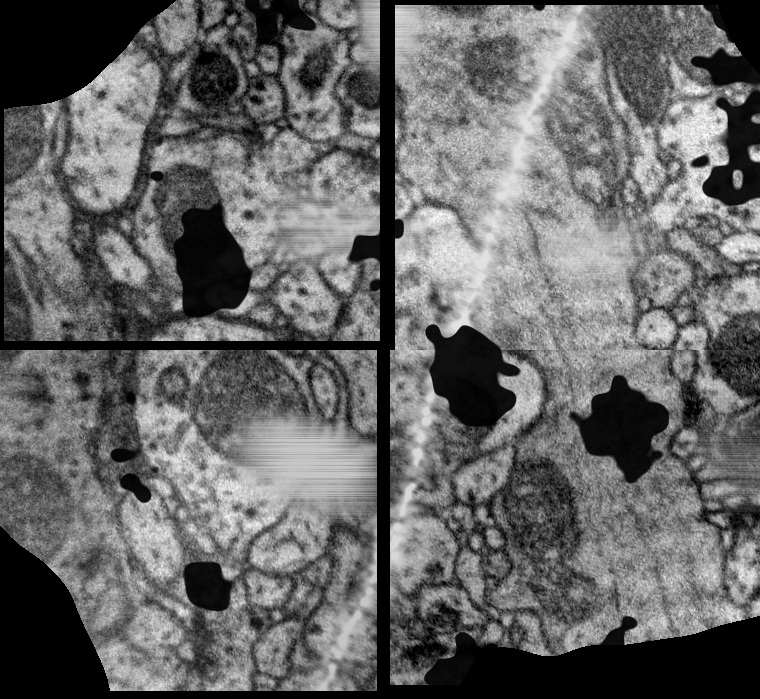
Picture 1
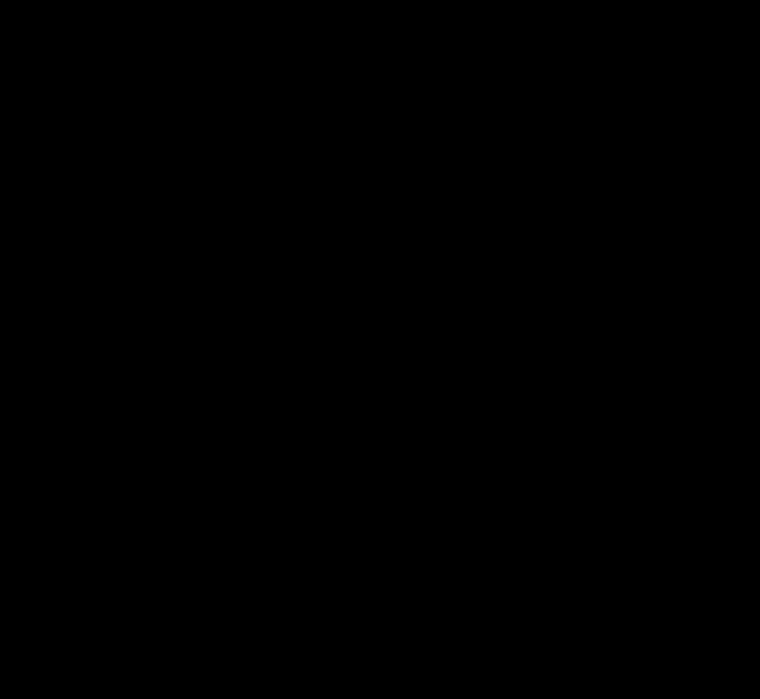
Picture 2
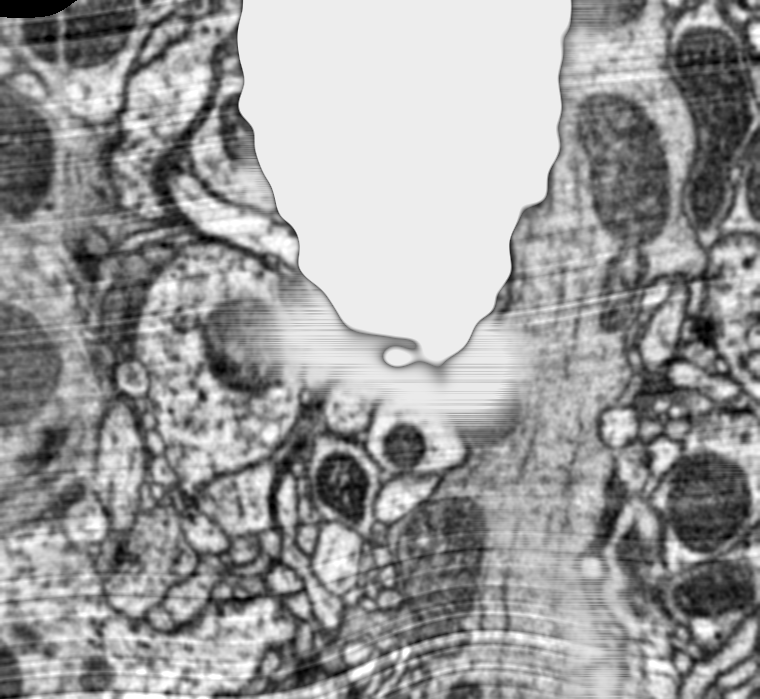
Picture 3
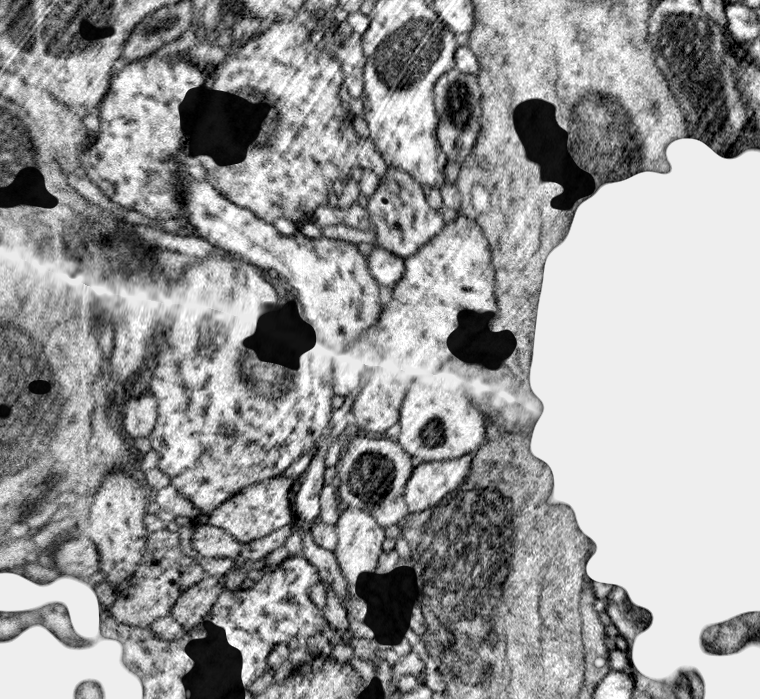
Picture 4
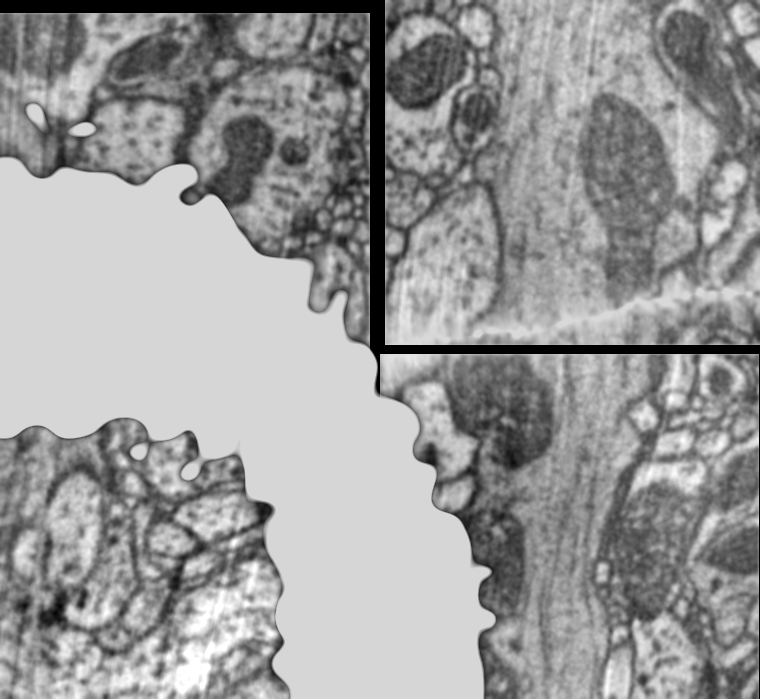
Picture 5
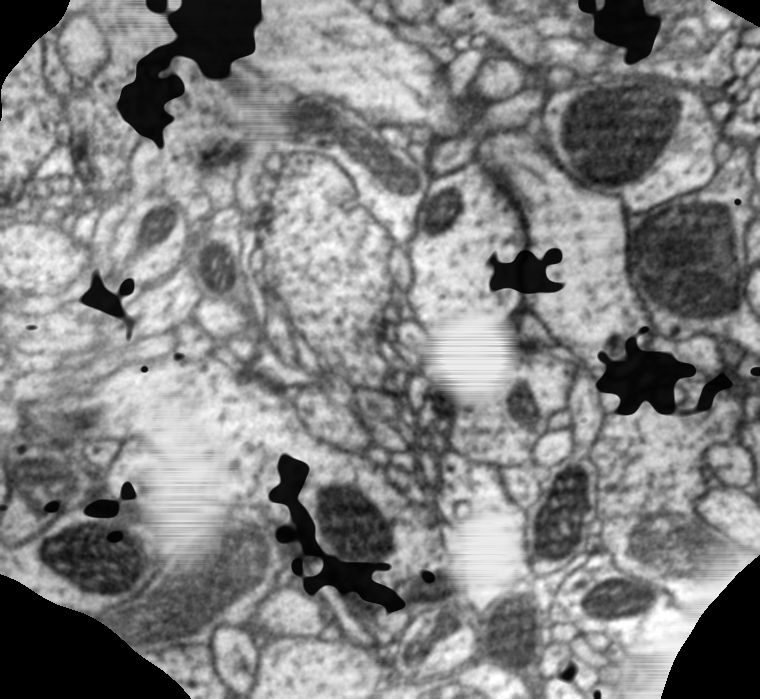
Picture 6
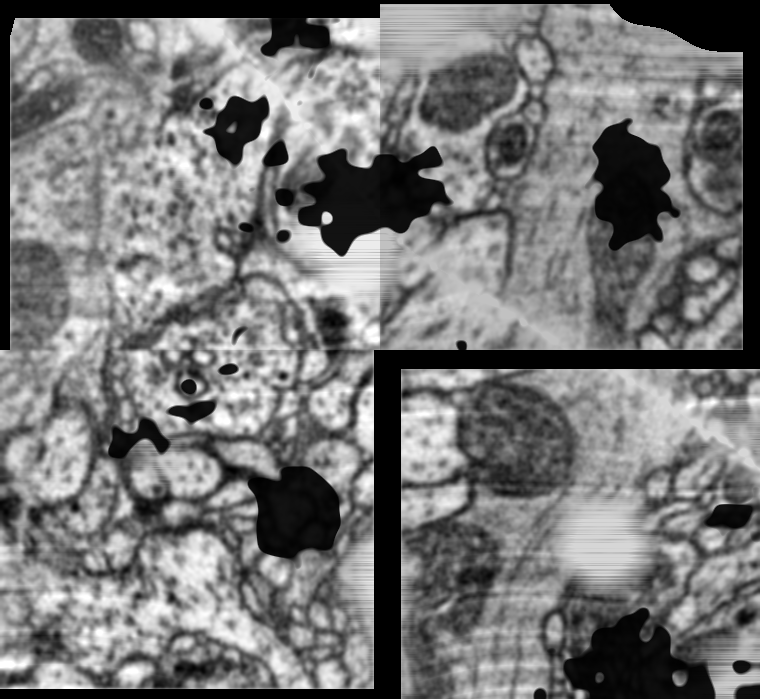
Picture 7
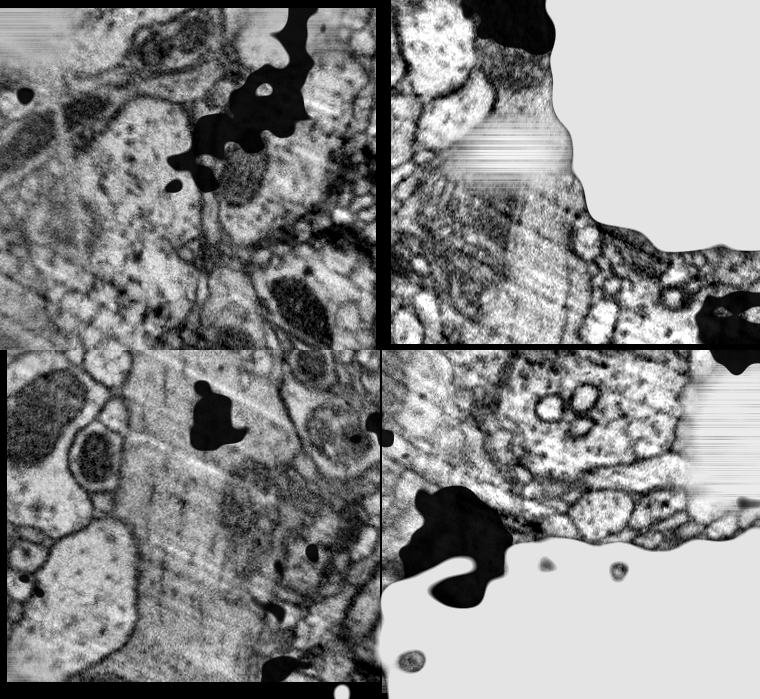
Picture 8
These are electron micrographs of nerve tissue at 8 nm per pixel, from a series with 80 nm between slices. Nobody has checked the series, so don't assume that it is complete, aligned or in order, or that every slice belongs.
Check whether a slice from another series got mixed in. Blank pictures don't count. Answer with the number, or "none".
6

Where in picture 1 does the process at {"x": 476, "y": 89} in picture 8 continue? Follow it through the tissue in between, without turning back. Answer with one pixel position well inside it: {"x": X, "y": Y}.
{"x": 478, "y": 480}

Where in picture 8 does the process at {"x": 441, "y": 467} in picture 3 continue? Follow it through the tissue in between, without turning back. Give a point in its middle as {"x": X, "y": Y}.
{"x": 439, "y": 40}

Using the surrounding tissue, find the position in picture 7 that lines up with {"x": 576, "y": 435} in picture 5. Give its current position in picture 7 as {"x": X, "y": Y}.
{"x": 586, "y": 488}

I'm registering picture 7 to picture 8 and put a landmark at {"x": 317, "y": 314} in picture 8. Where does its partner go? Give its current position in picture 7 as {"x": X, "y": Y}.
{"x": 348, "y": 328}

